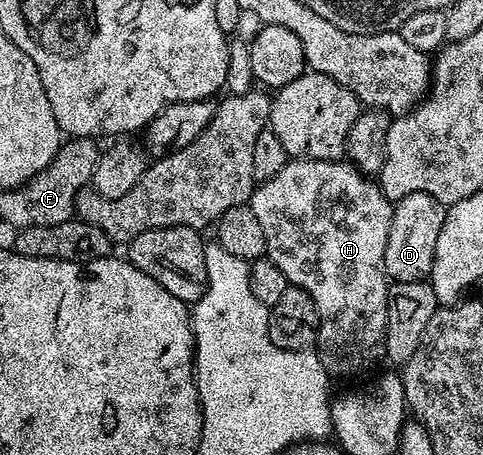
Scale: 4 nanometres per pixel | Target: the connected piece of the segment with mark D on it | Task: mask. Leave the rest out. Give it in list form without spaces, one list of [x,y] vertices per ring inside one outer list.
[[[424,192],[405,194],[405,198],[394,201],[391,209],[389,238],[385,242],[385,274],[388,281],[417,282],[427,280],[433,270],[433,258],[437,250],[437,234],[447,217],[447,208]]]

